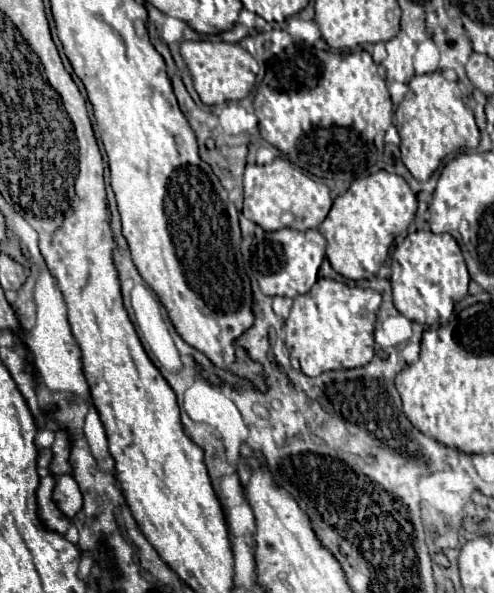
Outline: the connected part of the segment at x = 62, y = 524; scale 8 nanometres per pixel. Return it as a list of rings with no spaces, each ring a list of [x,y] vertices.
[[[52,473],[40,479],[40,487],[36,491],[38,511],[40,511],[40,517],[42,517],[44,525],[46,525],[46,529],[52,529],[52,531],[58,531],[58,533],[64,535],[66,529],[70,527],[70,519],[52,501],[54,485],[56,485],[56,477]]]

